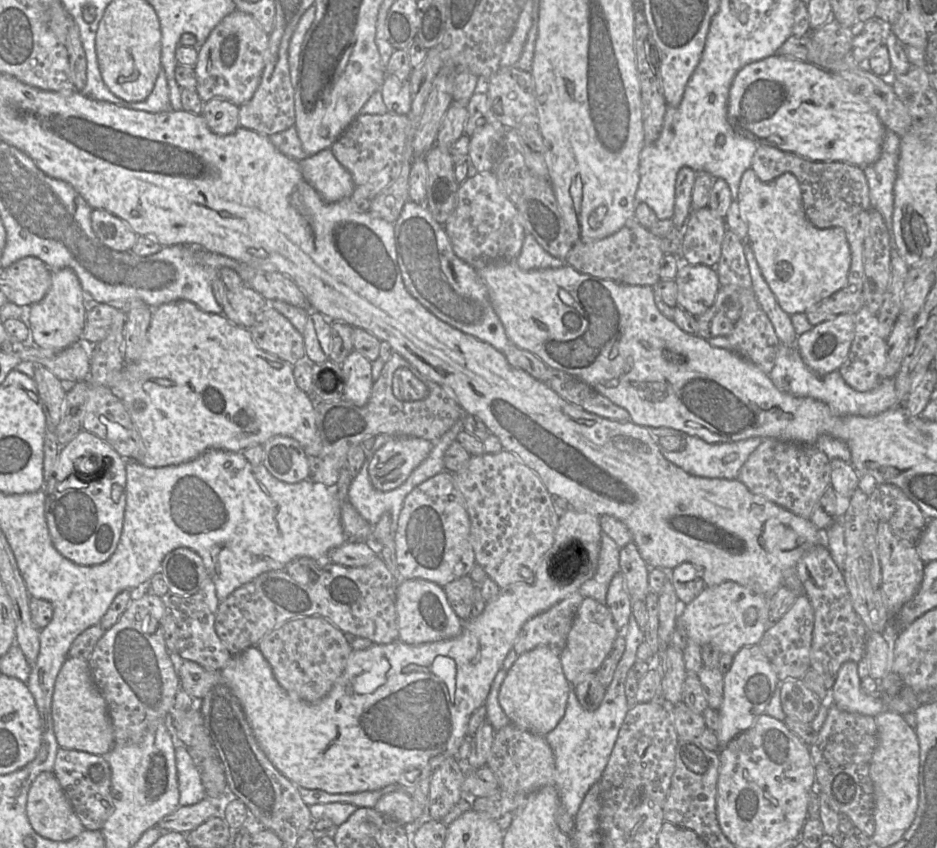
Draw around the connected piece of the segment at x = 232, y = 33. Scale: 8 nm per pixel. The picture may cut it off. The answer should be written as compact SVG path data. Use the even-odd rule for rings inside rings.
M236 9L225 16L198 49L198 60L193 69L197 79L196 92L201 101L223 98L238 107L249 102L261 81L268 41L269 34L250 14Z

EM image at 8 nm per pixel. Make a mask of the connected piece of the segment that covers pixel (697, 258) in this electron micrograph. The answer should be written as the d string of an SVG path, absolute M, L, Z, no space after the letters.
M708 207L692 210L682 231L681 259L690 265L715 267L721 255L726 229L725 219L713 214Z

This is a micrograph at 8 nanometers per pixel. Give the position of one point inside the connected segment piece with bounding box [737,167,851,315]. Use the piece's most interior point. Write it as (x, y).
(803, 265)

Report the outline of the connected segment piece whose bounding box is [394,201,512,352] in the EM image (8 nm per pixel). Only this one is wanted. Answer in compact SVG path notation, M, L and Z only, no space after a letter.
M405 203L394 224L394 237L404 285L428 311L450 326L491 344L498 351L502 352L512 344L477 270L455 255L443 225L432 217L425 204Z

